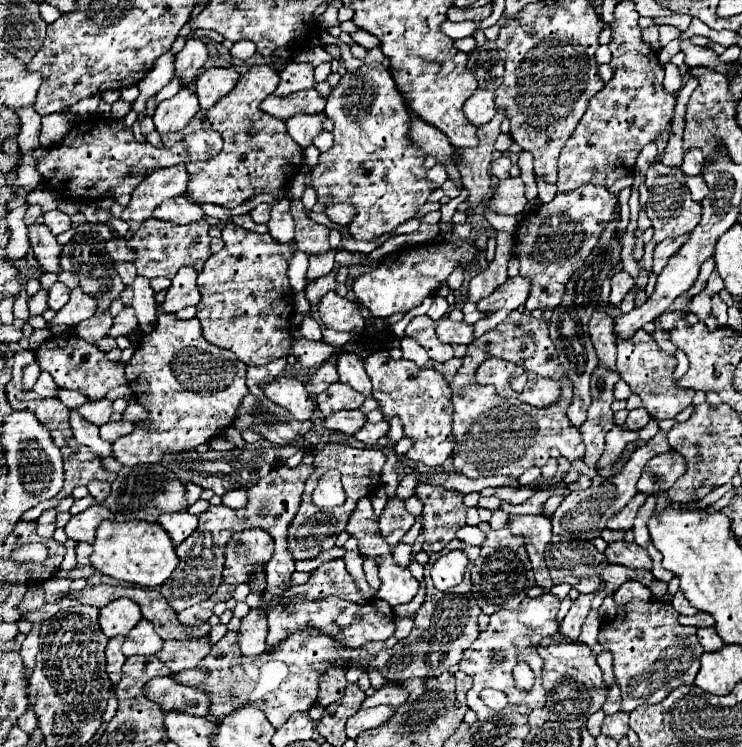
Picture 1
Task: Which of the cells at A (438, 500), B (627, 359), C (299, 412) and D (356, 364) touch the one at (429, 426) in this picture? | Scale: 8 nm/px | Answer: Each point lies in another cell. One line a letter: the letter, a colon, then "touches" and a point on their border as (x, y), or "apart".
A: apart
B: apart
C: apart
D: touches (368, 376)

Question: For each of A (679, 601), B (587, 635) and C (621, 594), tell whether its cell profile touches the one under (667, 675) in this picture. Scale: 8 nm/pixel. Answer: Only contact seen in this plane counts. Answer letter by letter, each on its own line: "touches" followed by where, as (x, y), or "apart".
A: touches (674, 607)
B: touches (599, 631)
C: touches (630, 601)

